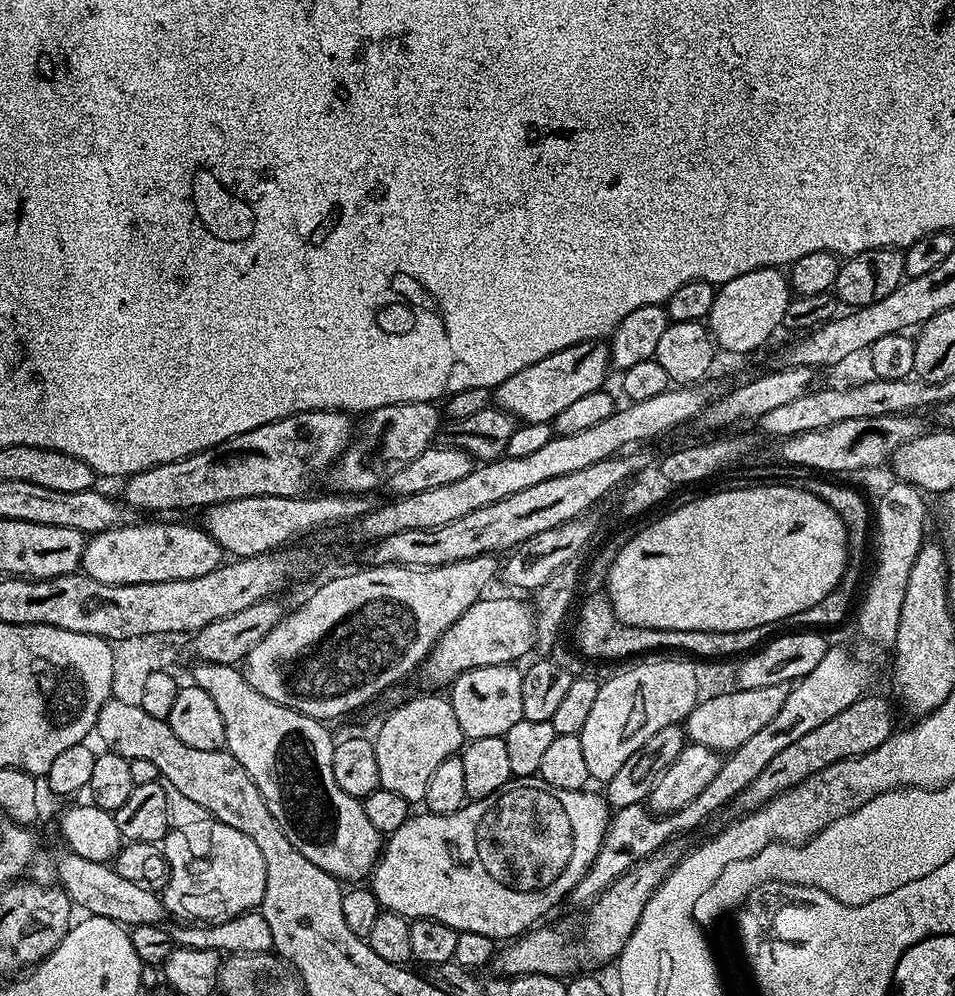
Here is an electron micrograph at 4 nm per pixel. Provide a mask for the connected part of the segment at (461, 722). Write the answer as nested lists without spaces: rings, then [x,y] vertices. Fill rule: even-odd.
[[[515,663],[478,666],[452,681],[450,699],[454,715],[458,717],[458,726],[462,726],[462,734],[468,740],[505,736],[514,722],[524,719],[521,669]]]

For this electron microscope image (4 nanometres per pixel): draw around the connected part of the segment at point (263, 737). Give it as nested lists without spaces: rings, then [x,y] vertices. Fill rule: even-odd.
[[[231,664],[195,665],[191,683],[197,688],[206,690],[214,706],[218,706],[218,714],[222,714],[222,726],[226,726],[226,750],[254,778],[254,786],[262,794],[266,806],[270,806],[270,814],[274,814],[274,822],[282,826],[286,838],[294,842],[294,850],[302,854],[302,858],[310,858],[314,866],[326,870],[341,882],[364,882],[371,877],[382,851],[382,834],[374,830],[370,818],[366,818],[363,803],[357,797],[346,794],[338,782],[334,782],[334,750],[336,744],[327,732],[325,725],[301,712],[290,710],[278,702],[270,702],[266,694],[258,694],[254,686],[250,686],[247,675],[239,667]]]

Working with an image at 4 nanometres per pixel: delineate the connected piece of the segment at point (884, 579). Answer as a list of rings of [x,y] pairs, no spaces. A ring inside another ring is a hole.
[[[896,480],[885,490],[880,496],[880,501],[874,504],[874,540],[876,536],[876,569],[872,572],[872,577],[868,580],[868,589],[864,592],[864,601],[860,604],[860,613],[856,616],[856,624],[860,627],[860,636],[868,644],[873,644],[876,648],[891,649],[896,643],[896,635],[898,634],[898,614],[902,614],[902,598],[906,598],[906,582],[910,582],[910,570],[914,570],[914,558],[918,558],[921,546],[926,542],[924,536],[924,519],[928,516],[928,508],[924,505],[926,500],[925,493],[919,488],[915,488],[913,484],[907,484],[905,480]]]

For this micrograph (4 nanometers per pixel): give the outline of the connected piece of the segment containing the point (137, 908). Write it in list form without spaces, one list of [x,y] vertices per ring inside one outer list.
[[[70,851],[63,855],[56,864],[56,876],[60,879],[57,881],[77,909],[85,908],[84,912],[89,916],[112,919],[123,926],[165,923],[164,901],[155,891],[142,890],[142,886],[122,878],[111,863],[90,862],[90,858],[82,858]]]

